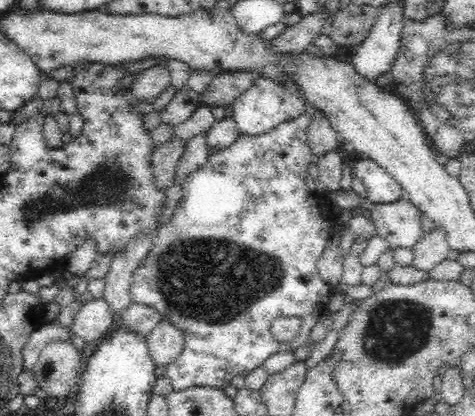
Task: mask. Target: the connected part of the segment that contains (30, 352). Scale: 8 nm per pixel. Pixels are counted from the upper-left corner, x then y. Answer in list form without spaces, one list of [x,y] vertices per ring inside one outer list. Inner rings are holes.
[[[55,323],[44,324],[34,330],[21,351],[23,371],[32,369],[38,361],[44,346],[53,339],[72,339],[74,335],[68,327],[58,327]]]

